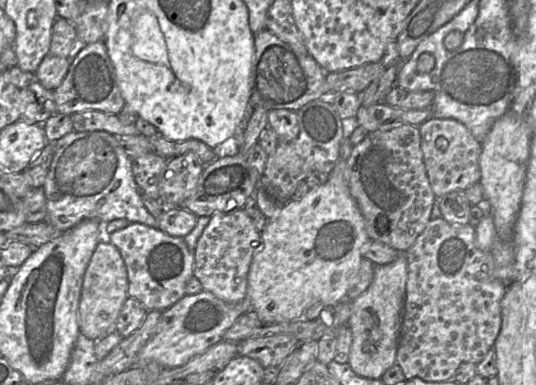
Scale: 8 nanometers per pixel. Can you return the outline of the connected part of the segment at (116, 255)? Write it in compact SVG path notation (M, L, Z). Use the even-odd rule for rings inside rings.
M99 242L89 261L83 278L78 308L80 333L93 341L98 341L112 332L123 303L128 298L128 275L125 262L116 246L109 242Z

